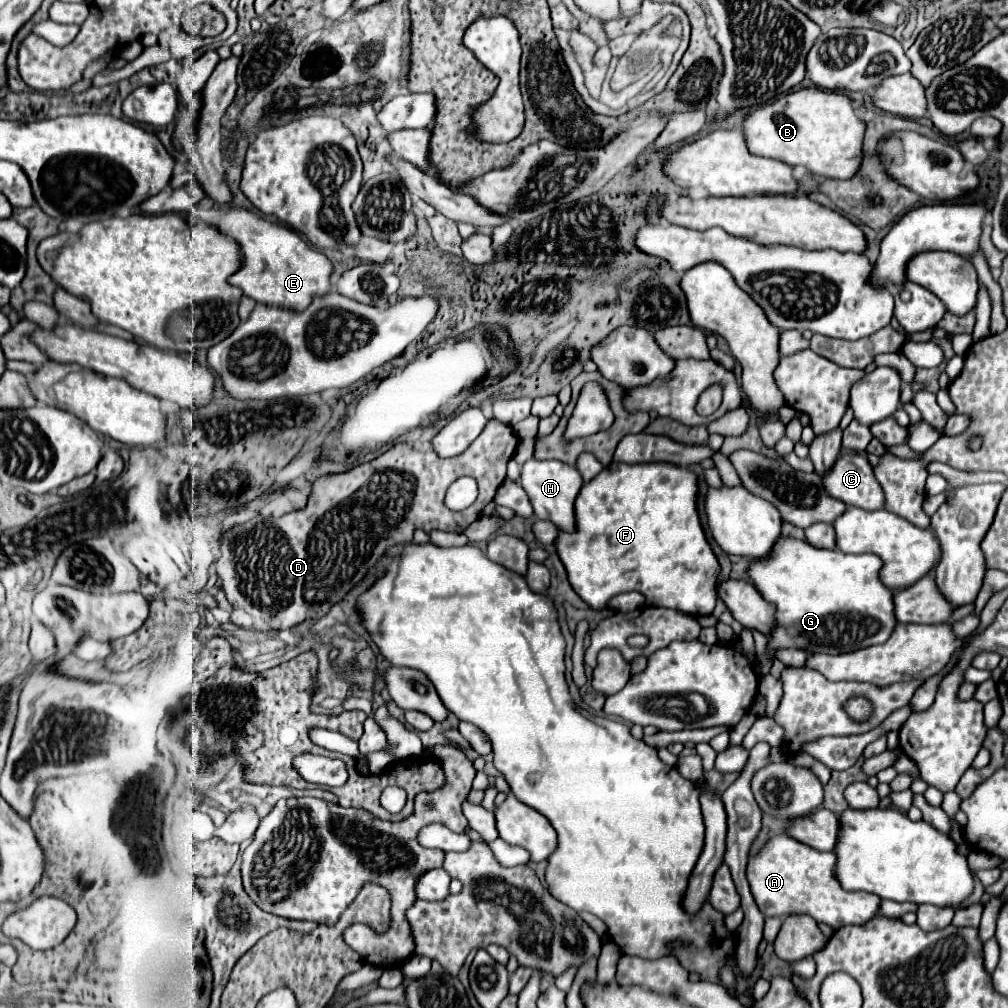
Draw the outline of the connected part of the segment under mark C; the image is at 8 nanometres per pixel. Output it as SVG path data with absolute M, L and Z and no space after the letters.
M842 453L832 469L822 475L826 493L850 507L866 511L884 507L884 493L872 475L872 467L862 453Z

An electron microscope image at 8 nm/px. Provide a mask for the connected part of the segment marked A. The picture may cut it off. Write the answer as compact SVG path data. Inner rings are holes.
M774 835L754 857L748 859L746 877L764 917L810 915L816 923L826 923L832 929L870 921L878 913L880 899L862 891L844 891L840 883L832 879L832 867L834 853L816 851L788 835Z

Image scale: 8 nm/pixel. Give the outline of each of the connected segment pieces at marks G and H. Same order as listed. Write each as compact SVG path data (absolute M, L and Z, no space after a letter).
M780 535L768 555L754 559L748 565L748 577L752 585L760 591L760 595L768 603L776 607L774 627L768 635L766 653L756 655L758 661L756 673L760 675L760 679L770 673L774 653L780 649L794 647L794 649L804 649L806 653L838 655L838 653L848 653L848 651L884 643L890 637L896 619L894 619L892 591L880 583L878 571L880 571L880 559L876 559L876 555L872 553L846 555L838 549L816 549L806 541Z
M532 457L522 465L518 481L528 493L538 519L552 521L560 531L574 531L574 501L582 487L582 477L576 467L562 461L538 461Z

